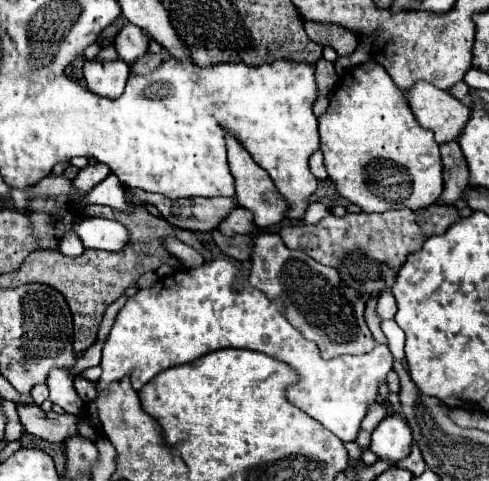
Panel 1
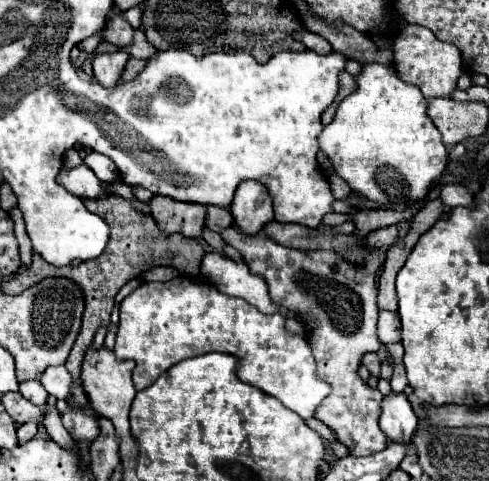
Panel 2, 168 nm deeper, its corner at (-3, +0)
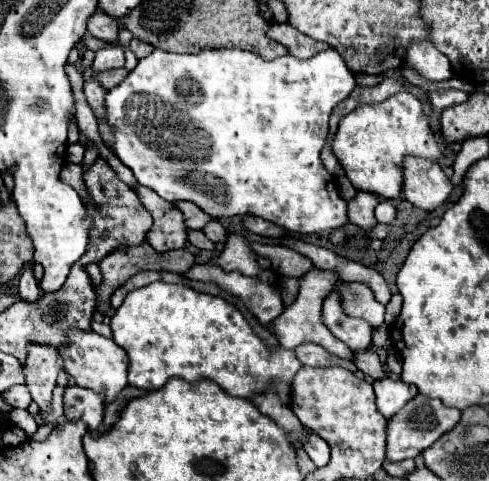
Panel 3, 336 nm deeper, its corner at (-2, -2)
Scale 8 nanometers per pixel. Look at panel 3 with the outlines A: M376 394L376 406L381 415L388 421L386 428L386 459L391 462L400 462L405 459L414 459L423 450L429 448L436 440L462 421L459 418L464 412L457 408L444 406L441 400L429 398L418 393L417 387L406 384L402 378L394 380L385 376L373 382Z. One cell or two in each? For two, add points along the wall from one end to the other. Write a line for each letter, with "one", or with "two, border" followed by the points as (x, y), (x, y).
A: two, border (417, 392), (402, 407), (387, 420)

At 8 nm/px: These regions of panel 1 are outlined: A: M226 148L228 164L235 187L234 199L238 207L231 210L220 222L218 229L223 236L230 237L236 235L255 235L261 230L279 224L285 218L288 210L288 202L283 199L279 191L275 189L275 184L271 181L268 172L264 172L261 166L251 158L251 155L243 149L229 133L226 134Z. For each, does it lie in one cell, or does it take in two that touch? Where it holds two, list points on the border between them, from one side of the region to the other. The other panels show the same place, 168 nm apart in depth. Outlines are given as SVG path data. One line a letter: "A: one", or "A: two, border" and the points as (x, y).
A: two, border (238, 207), (243, 207), (251, 214), (252, 223), (259, 231)

